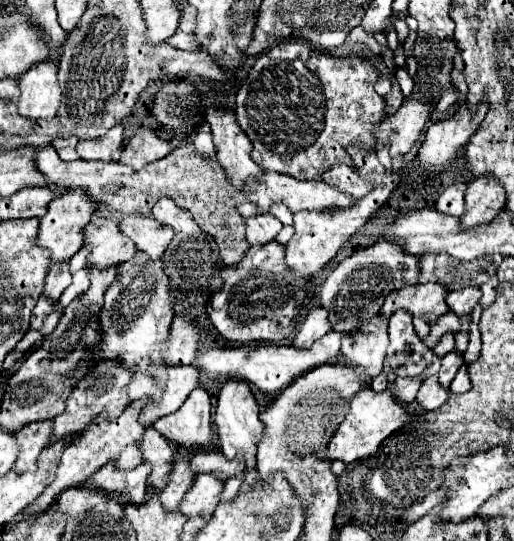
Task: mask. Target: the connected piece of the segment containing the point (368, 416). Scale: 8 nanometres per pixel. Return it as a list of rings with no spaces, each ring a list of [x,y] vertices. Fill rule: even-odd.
[[[363,388],[357,398],[353,398],[349,402],[349,412],[345,414],[345,420],[337,426],[335,434],[331,436],[325,452],[321,454],[321,460],[327,460],[327,462],[335,462],[335,460],[341,460],[345,464],[349,462],[355,462],[355,460],[361,460],[361,458],[369,458],[371,454],[375,454],[377,446],[389,436],[393,434],[395,430],[403,428],[407,422],[411,420],[411,414],[407,412],[405,406],[401,406],[389,390],[377,394],[369,388]]]

